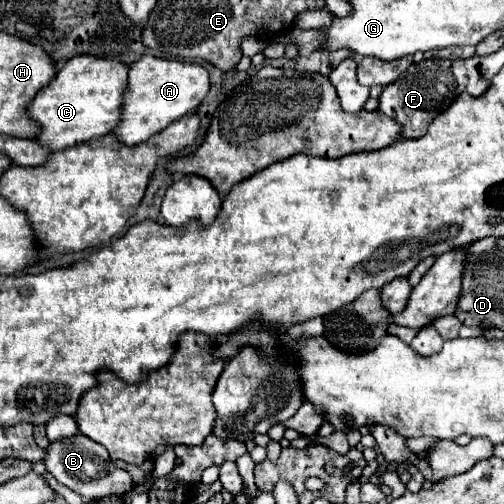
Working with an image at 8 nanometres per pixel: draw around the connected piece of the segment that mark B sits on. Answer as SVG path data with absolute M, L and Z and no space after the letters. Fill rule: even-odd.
M74 436L74 438L68 438L68 440L58 440L58 442L52 442L50 448L48 448L48 456L46 456L46 468L48 472L64 486L68 486L70 490L74 490L76 494L84 496L84 498L90 498L90 500L100 500L104 496L124 496L126 492L130 492L134 488L134 482L132 482L132 476L118 468L110 456L108 456L108 450L100 444L96 444L94 440L90 440L88 436Z

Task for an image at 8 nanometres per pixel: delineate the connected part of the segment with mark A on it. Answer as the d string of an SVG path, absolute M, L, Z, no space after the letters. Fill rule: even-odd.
M142 56L128 70L128 88L124 90L124 106L120 108L122 116L120 124L112 130L112 134L118 142L126 146L140 144L164 130L168 124L186 116L188 112L194 112L208 94L208 90L210 76L202 66Z

